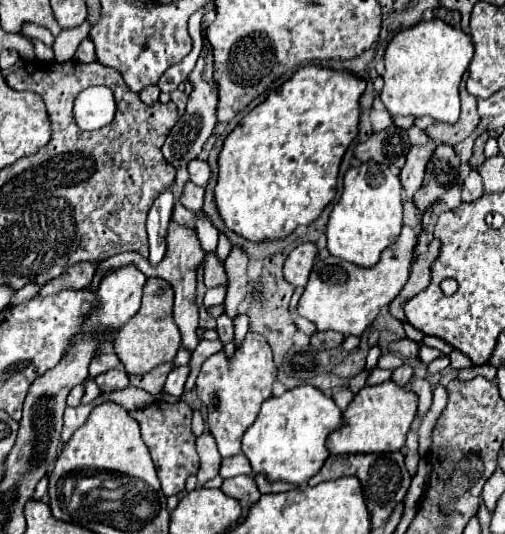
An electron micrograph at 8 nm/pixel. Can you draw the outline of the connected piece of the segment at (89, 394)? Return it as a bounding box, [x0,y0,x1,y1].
[82,379,100,403]

